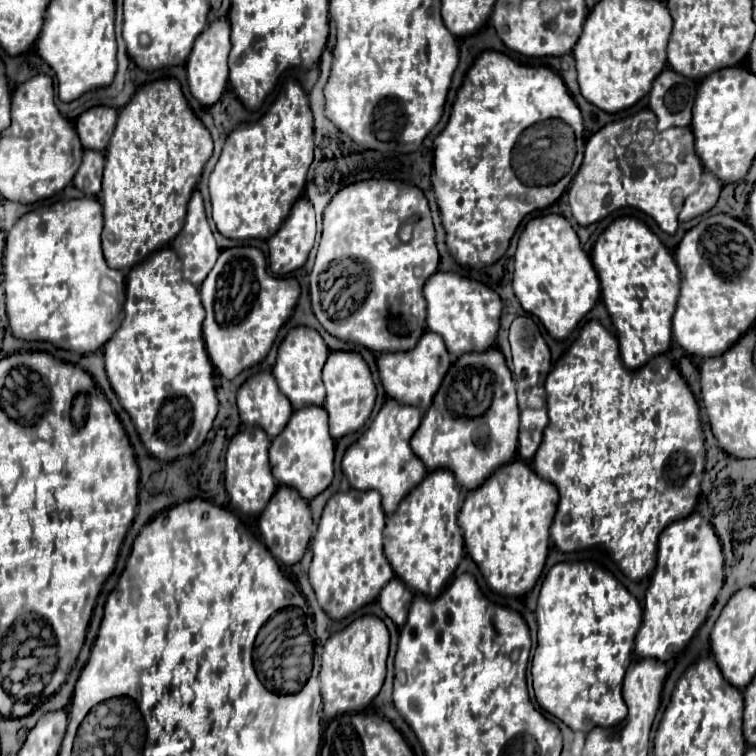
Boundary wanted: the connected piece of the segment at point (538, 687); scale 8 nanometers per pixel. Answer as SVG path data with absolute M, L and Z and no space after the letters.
M595 560L557 562L543 578L535 614L539 622L539 642L533 656L531 674L535 698L541 708L563 720L571 730L581 730L585 734L595 726L609 728L619 724L627 716L621 684L625 670L631 664L633 640L641 624L641 606L637 598Z

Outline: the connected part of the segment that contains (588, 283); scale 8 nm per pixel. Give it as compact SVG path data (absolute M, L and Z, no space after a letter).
M547 214L541 218L533 218L527 222L525 230L519 236L517 252L515 252L515 274L513 274L513 290L519 298L523 310L535 314L547 332L555 340L563 340L569 336L569 332L579 324L579 320L593 308L593 304L599 298L599 278L595 272L595 266L587 252L581 248L581 242L571 228L571 224L557 214Z

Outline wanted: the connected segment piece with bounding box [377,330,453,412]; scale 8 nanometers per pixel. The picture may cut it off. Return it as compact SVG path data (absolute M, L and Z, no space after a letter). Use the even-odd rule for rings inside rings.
M427 330L423 334L423 340L411 350L411 352L383 352L377 358L379 374L381 374L381 384L387 392L389 398L397 400L399 404L411 404L417 406L421 412L425 412L439 390L439 384L451 364L453 356L447 352L443 338L435 336L435 332Z

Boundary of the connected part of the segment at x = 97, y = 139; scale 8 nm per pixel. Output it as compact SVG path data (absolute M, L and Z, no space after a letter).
M93 106L85 110L83 114L79 114L75 128L81 138L83 148L103 152L113 134L115 120L117 120L117 110L109 106Z

